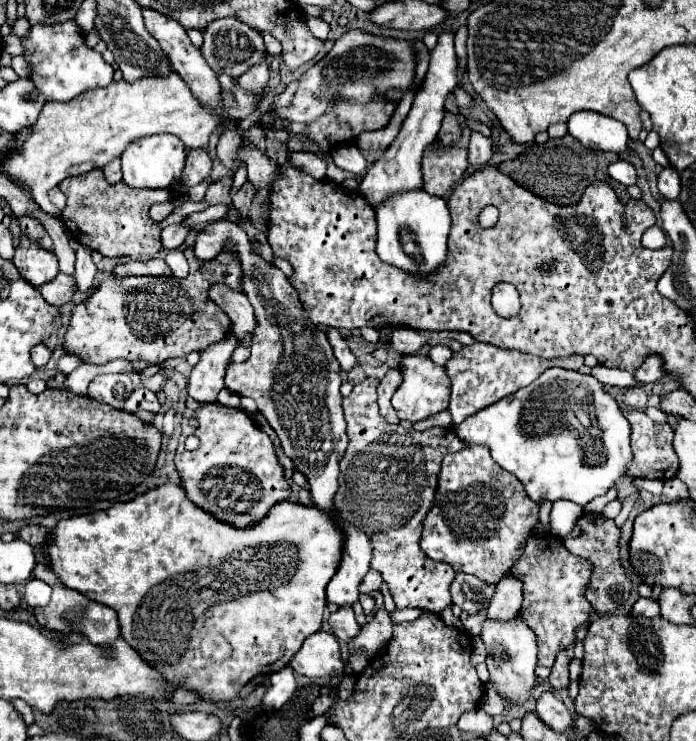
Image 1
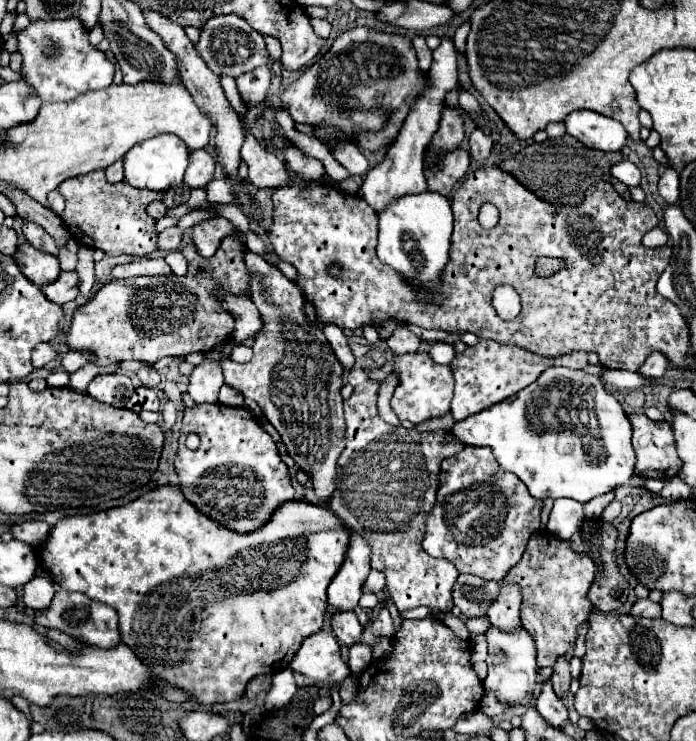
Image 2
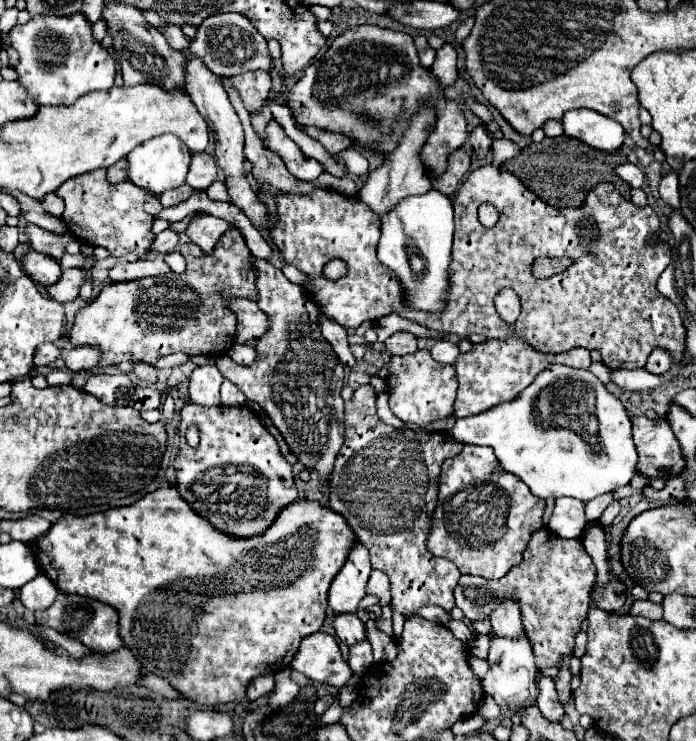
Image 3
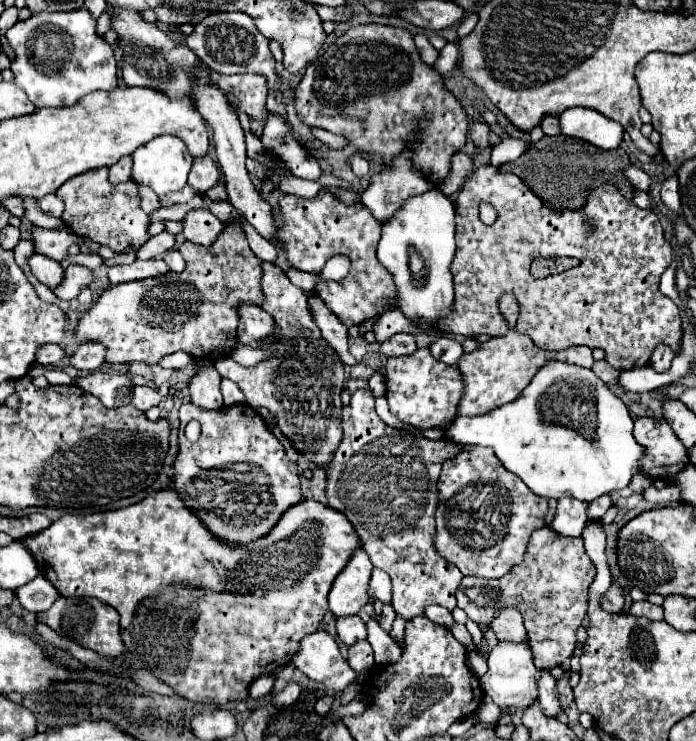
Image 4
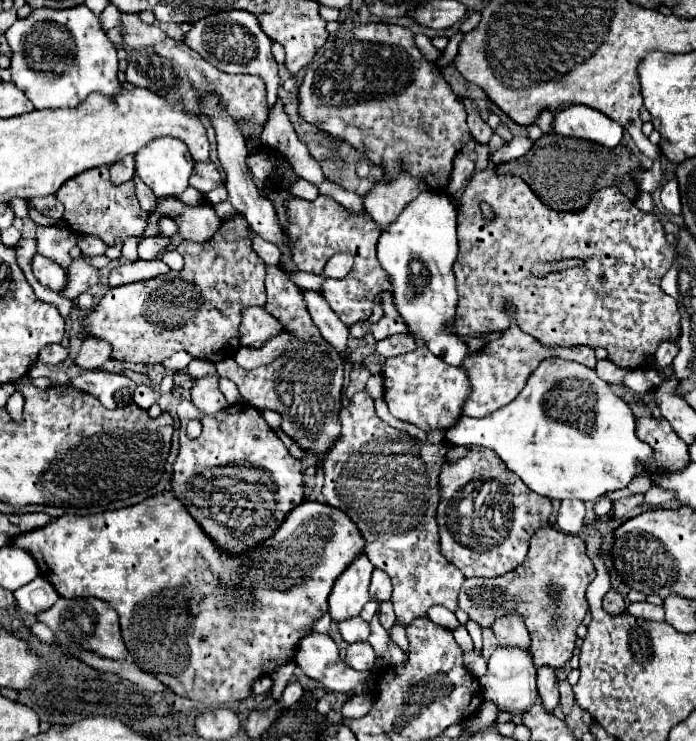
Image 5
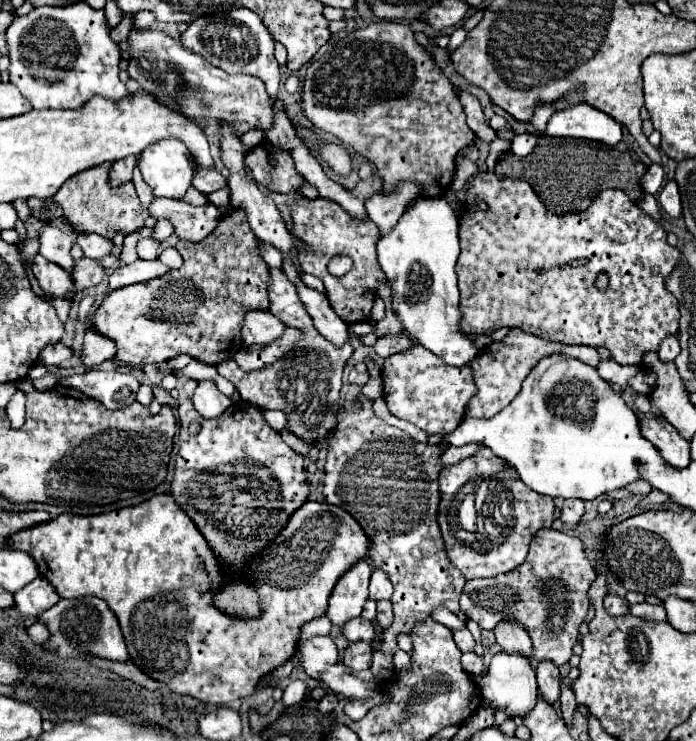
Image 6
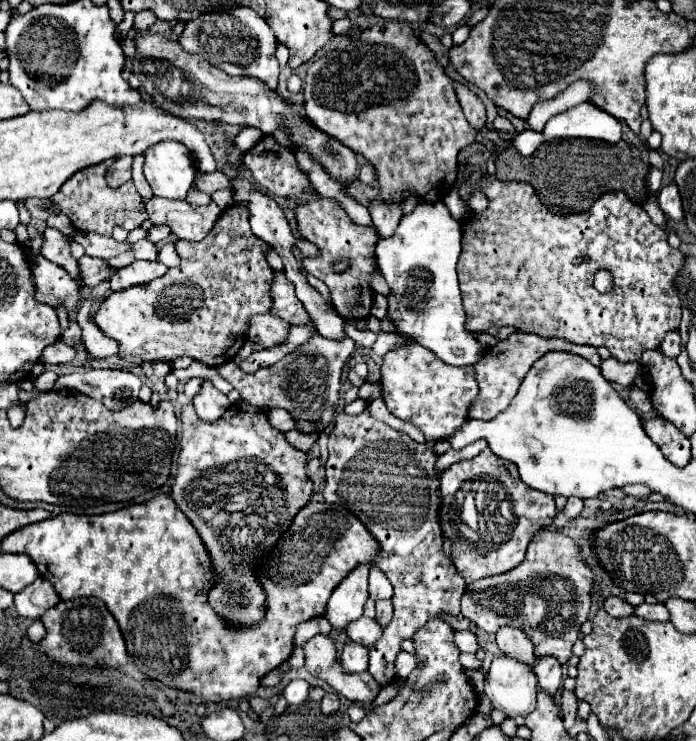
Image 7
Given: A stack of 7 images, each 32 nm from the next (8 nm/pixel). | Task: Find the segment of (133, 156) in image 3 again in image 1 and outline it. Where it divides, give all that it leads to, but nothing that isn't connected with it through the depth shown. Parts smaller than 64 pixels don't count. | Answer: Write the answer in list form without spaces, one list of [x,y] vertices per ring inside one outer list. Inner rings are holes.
[[[172,134],[146,136],[144,140],[134,140],[120,156],[122,180],[132,188],[168,188],[180,182],[180,174],[186,162],[186,148],[180,138]]]

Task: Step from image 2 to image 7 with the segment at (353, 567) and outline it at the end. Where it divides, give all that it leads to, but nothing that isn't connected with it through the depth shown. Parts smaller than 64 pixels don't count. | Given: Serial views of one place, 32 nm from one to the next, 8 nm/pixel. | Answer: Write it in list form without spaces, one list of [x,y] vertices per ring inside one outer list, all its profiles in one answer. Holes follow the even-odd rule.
[[[360,564],[360,568],[354,568],[338,586],[336,592],[332,592],[328,600],[326,618],[336,628],[346,628],[348,622],[362,616],[364,602],[368,600],[368,564]]]

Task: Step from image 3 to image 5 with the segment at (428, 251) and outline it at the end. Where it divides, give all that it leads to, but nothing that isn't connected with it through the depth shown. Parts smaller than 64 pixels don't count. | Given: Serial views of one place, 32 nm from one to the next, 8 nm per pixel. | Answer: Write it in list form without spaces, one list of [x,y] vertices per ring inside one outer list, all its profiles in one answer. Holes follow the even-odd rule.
[[[422,192],[420,196],[416,196],[416,200],[410,200],[400,216],[382,230],[382,236],[378,240],[378,260],[388,272],[394,286],[394,306],[412,328],[412,334],[420,334],[426,340],[426,348],[450,366],[460,366],[464,356],[470,354],[466,344],[448,328],[448,322],[452,322],[456,316],[456,278],[452,274],[456,254],[456,206],[442,192]]]

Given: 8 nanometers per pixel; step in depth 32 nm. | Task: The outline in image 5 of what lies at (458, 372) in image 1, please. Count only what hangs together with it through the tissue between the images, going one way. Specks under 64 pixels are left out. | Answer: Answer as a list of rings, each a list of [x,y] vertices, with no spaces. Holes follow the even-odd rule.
[[[510,326],[502,338],[486,342],[482,350],[472,352],[472,356],[468,356],[468,360],[464,360],[464,370],[468,372],[468,384],[470,384],[470,394],[468,400],[464,402],[462,414],[464,416],[488,416],[492,412],[496,412],[498,408],[510,404],[518,392],[524,388],[524,384],[528,382],[528,378],[532,376],[532,372],[538,368],[538,364],[546,358],[562,358],[562,360],[570,360],[570,362],[578,362],[584,366],[594,368],[596,364],[596,356],[594,350],[588,346],[570,346],[570,348],[548,348],[542,346],[538,340],[534,340],[532,336],[520,332],[520,328]]]

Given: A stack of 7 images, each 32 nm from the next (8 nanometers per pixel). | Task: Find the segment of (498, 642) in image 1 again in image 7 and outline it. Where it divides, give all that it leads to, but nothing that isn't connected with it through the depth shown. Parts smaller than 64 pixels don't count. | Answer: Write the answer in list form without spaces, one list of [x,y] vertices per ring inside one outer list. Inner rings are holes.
[[[510,656],[492,660],[484,678],[484,696],[496,710],[502,710],[510,718],[524,718],[536,708],[536,694],[536,674],[528,664]]]

